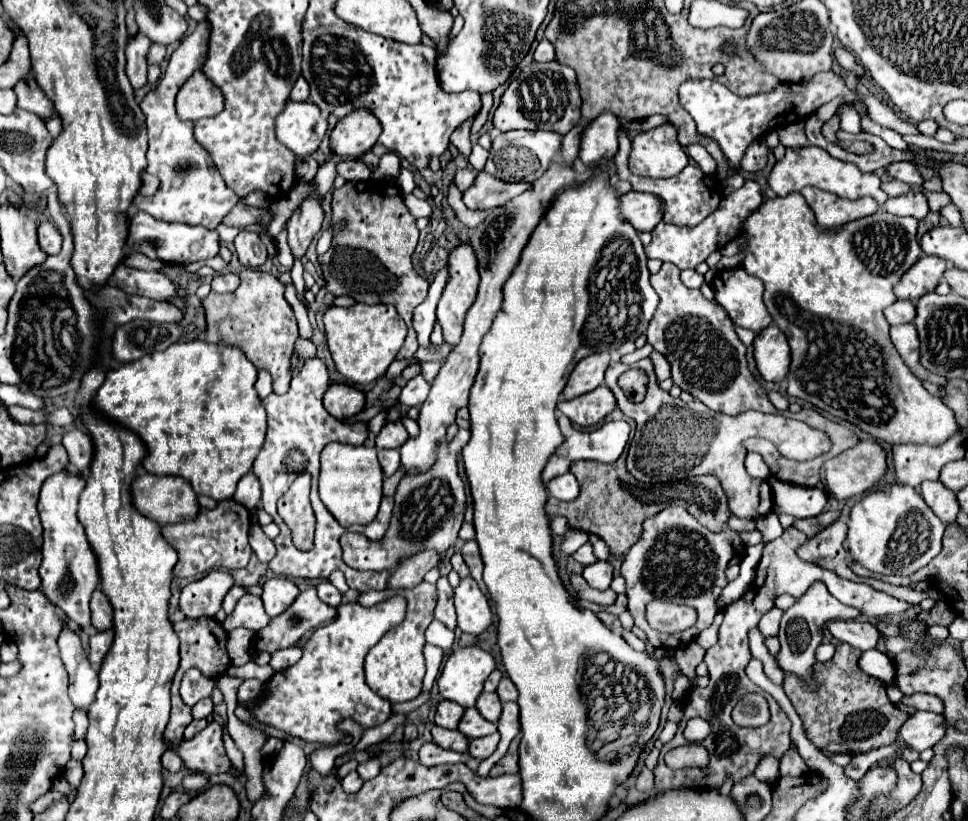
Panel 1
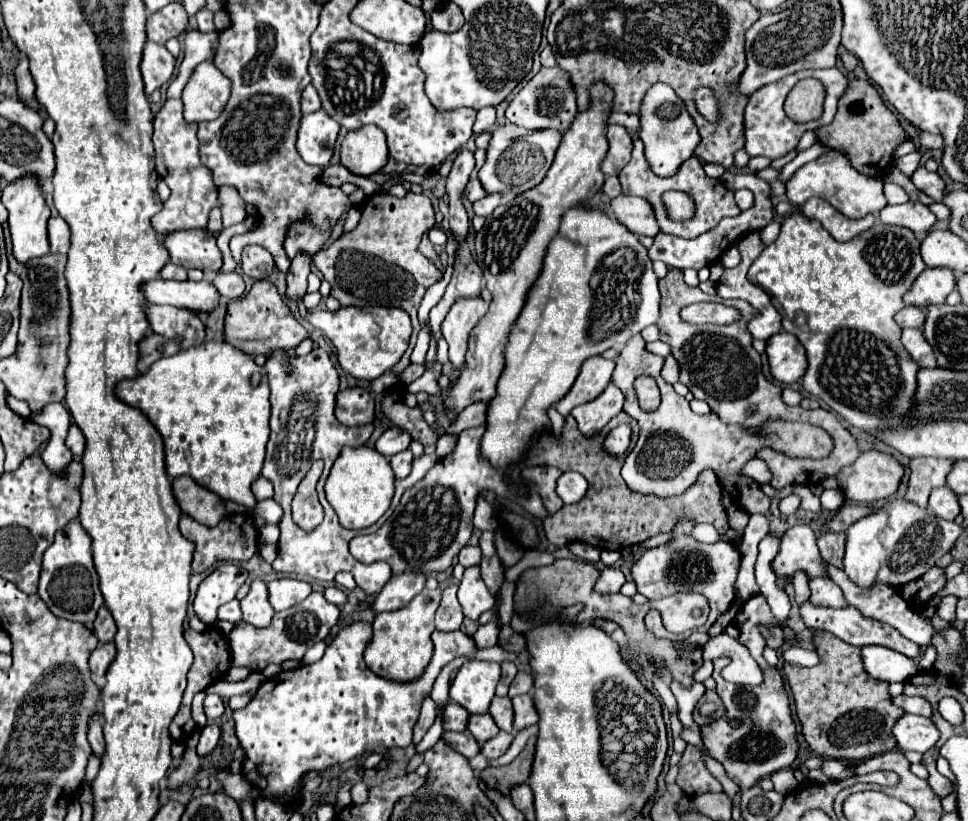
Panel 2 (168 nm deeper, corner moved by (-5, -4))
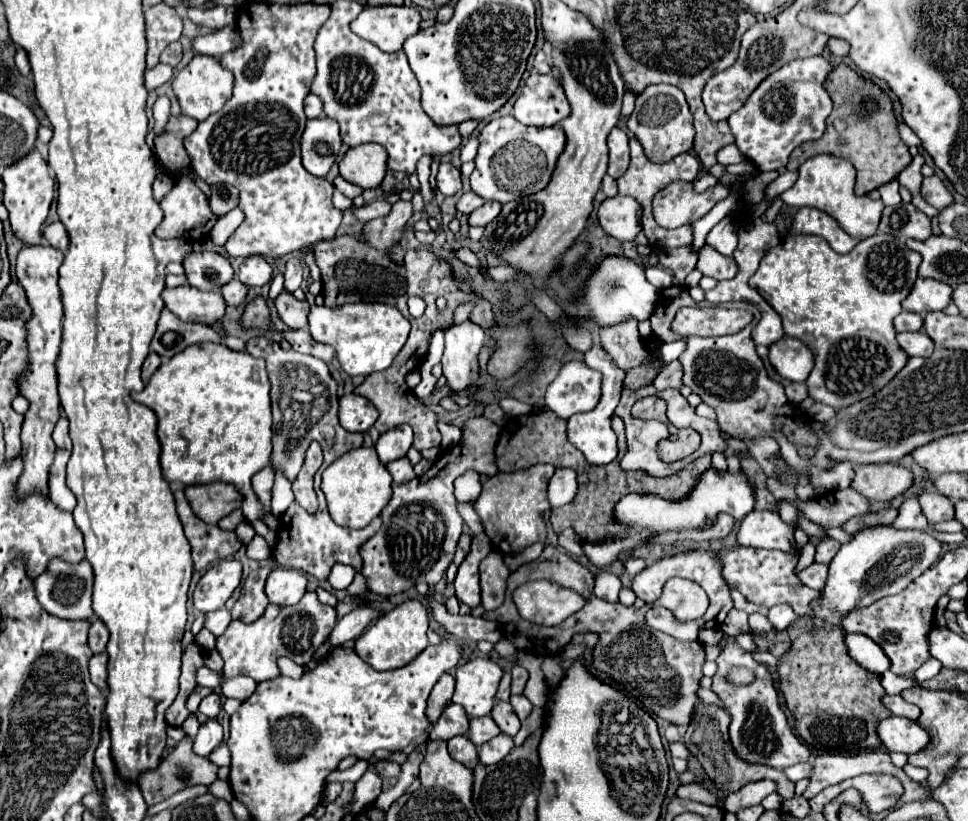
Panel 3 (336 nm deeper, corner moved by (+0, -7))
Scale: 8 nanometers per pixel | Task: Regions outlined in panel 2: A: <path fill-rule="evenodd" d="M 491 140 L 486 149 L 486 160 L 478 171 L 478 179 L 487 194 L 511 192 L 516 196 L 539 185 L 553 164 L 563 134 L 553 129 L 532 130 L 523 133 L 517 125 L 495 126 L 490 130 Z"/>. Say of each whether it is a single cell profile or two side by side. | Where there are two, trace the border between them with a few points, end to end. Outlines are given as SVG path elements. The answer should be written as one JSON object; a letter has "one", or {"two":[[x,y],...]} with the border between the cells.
{"A":"one"}

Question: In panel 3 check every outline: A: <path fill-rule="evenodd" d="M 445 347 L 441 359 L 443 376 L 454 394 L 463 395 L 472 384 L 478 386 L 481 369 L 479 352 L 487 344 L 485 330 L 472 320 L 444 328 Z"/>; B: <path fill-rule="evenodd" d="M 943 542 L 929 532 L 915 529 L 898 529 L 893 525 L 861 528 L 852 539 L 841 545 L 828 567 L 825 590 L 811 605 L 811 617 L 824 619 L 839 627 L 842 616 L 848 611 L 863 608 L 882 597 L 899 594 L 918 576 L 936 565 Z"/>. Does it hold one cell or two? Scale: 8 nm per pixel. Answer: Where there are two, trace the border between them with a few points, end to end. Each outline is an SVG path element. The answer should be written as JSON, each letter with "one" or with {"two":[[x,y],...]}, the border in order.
{"A":"one","B":"one"}

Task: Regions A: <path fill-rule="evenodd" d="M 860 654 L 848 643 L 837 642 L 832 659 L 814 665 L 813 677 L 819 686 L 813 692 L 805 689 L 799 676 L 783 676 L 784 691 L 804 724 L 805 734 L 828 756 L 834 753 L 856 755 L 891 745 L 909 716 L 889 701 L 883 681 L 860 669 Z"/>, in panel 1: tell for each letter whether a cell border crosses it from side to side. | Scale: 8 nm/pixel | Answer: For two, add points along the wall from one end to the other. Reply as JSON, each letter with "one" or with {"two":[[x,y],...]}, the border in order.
{"A":"one"}

